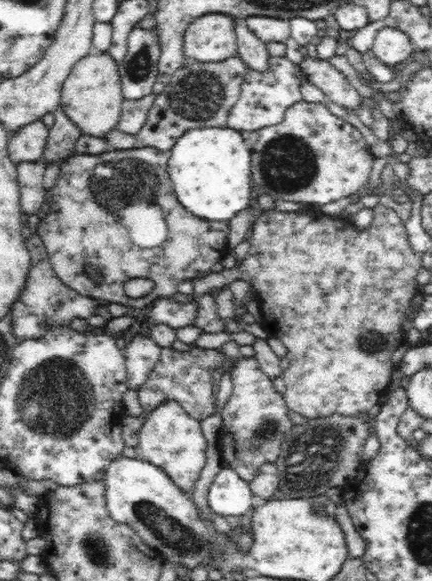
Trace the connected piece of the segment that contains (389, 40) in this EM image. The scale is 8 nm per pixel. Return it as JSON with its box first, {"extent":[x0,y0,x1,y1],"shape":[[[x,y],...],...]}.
{"extent":[372,26,413,66],"shape":[[[384,26],[374,36],[372,51],[383,64],[393,66],[411,55],[413,44],[406,32]]]}

